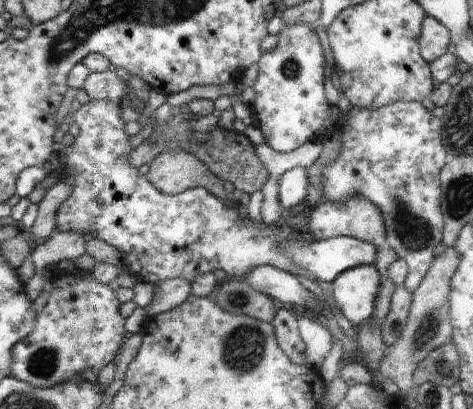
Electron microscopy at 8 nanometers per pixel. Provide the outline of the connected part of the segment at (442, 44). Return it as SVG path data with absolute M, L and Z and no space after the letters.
M432 16L424 19L424 31L420 36L420 54L425 61L433 62L447 52L449 30Z

